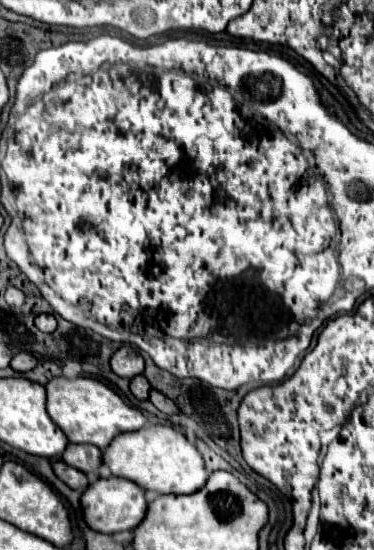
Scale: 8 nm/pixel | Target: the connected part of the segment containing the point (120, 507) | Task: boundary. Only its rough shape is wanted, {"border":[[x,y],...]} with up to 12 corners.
{"border":[[100,478],[82,494],[90,528],[116,534],[146,516],[146,492]]}

